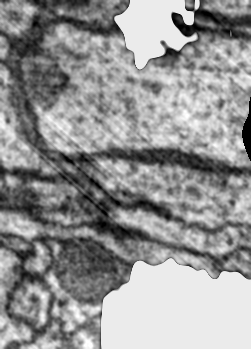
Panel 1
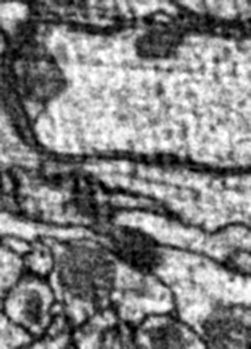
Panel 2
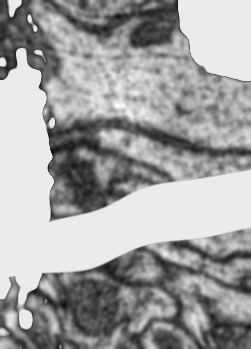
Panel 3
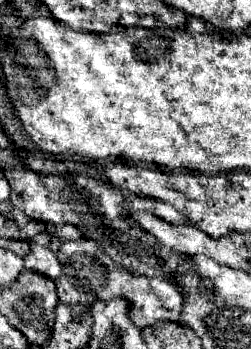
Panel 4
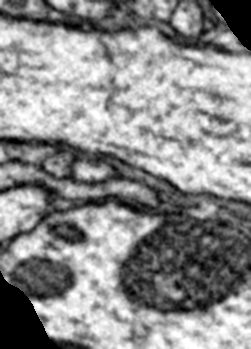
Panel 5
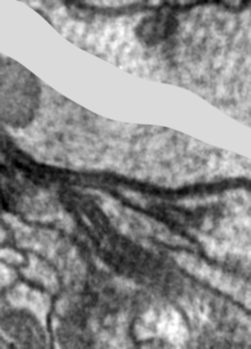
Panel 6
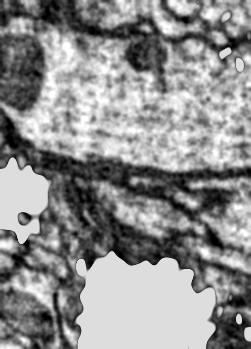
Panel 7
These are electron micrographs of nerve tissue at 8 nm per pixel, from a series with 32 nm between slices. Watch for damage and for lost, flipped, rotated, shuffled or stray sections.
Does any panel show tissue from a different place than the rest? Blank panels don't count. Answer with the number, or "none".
5

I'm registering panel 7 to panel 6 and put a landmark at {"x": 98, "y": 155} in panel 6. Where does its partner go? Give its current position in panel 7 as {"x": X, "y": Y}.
{"x": 104, "y": 137}

